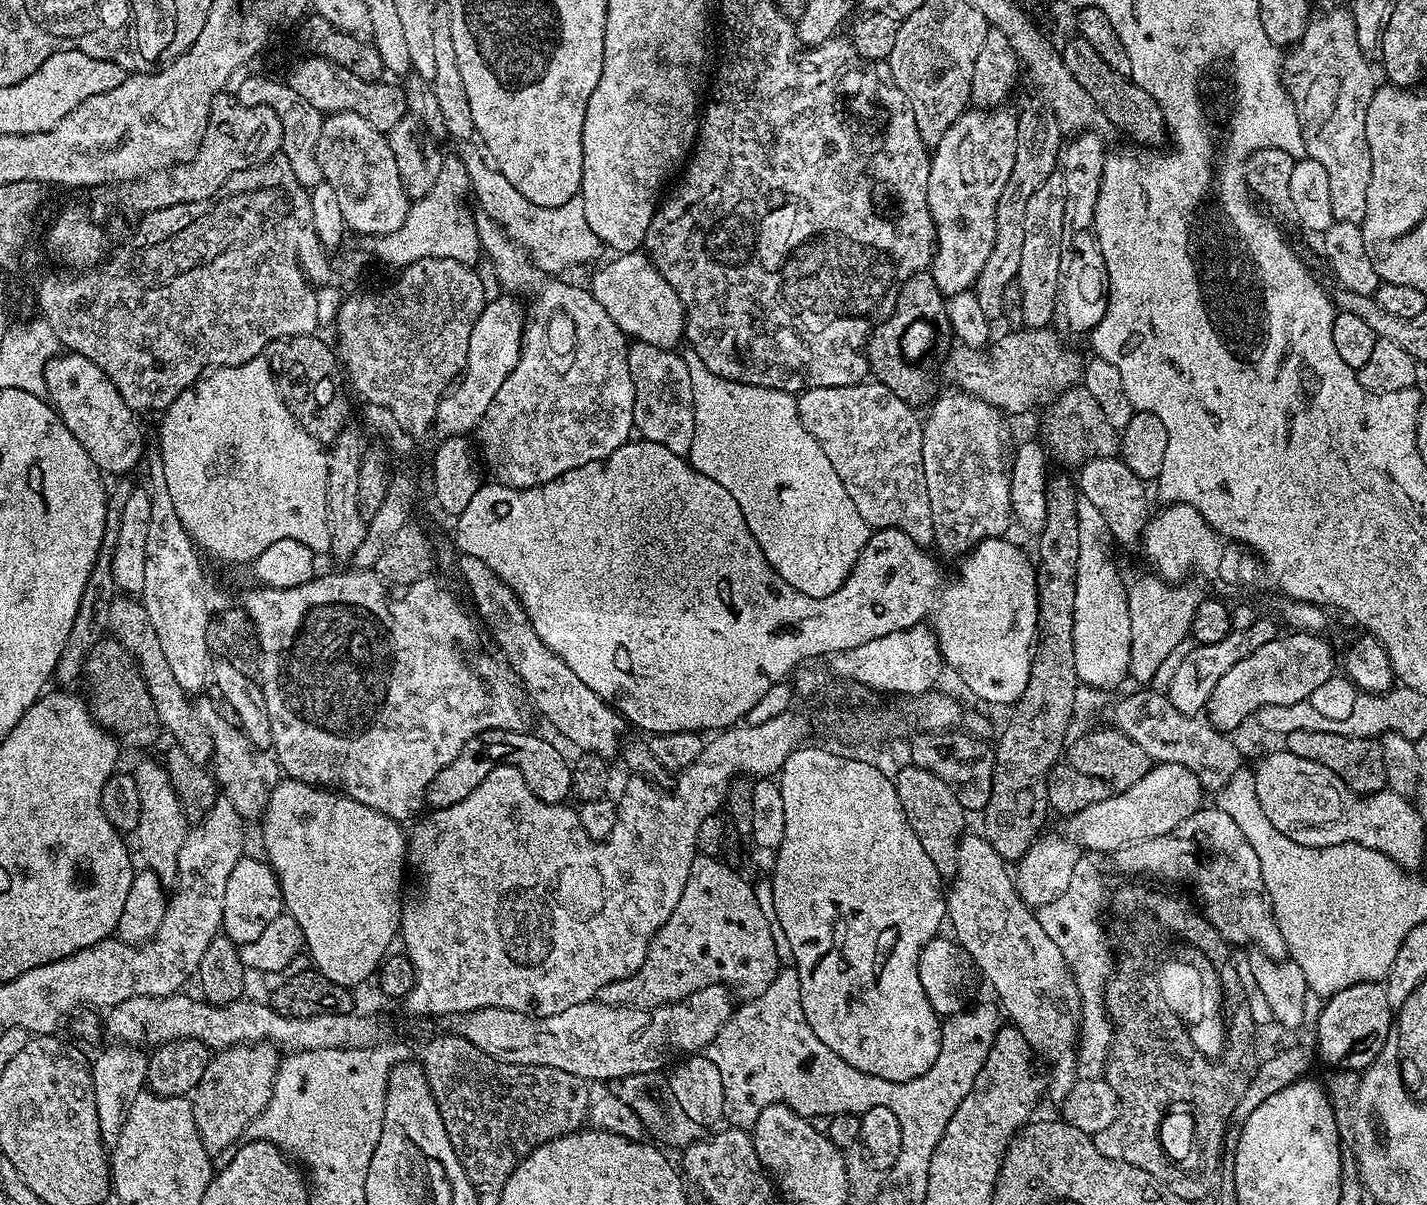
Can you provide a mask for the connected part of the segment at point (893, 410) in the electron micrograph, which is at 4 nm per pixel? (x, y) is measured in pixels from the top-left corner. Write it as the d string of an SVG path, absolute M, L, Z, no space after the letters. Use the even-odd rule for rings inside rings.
M865 382L854 386L830 386L808 388L796 396L798 418L802 426L822 446L822 454L830 458L846 494L850 494L858 514L866 518L869 529L897 528L902 534L910 534L914 542L922 546L934 541L934 518L930 514L930 494L926 490L926 474L922 466L922 434L924 425L916 417L917 409L894 394L885 384Z

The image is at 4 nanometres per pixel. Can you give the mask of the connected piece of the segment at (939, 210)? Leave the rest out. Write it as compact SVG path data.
M1008 106L991 110L965 110L954 122L954 126L950 126L950 130L946 130L946 134L942 134L942 142L935 144L934 151L931 153L932 165L930 166L930 178L928 179L928 209L936 227L936 252L932 255L930 271L938 290L946 298L959 292L969 291L975 285L978 274L982 274L982 266L986 266L986 258L990 258L990 250L994 250L998 198L1002 198L1002 190L1006 187L1006 181L1010 178L1010 170L1014 170L1014 150L1018 142L1016 118L1017 113L1015 111L1011 112Z

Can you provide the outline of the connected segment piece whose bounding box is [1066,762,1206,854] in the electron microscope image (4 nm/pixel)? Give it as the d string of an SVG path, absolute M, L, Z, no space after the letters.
M1156 762L1149 772L1134 782L1134 786L1109 794L1102 802L1094 802L1094 806L1086 806L1086 810L1067 817L1067 835L1081 849L1089 848L1089 853L1114 854L1124 844L1170 834L1174 826L1186 822L1190 814L1202 807L1203 800L1200 799L1203 796L1206 796L1206 789L1186 766Z

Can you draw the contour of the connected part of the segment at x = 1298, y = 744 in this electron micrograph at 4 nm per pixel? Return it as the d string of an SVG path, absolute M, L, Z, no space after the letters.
M1294 730L1294 734L1282 737L1282 748L1290 754L1298 754L1298 758L1310 758L1310 762L1326 766L1326 770L1342 778L1350 791L1361 796L1383 792L1388 787L1379 739L1350 738L1346 734L1330 734L1326 730Z

